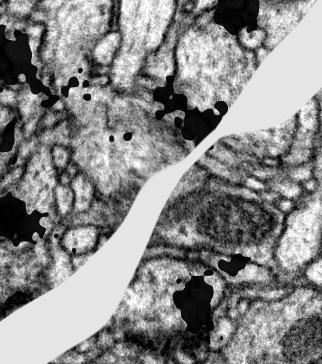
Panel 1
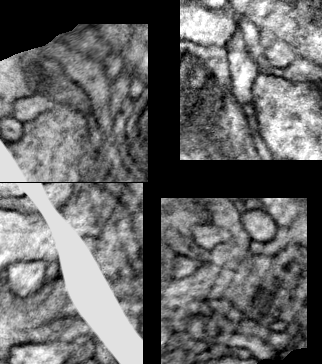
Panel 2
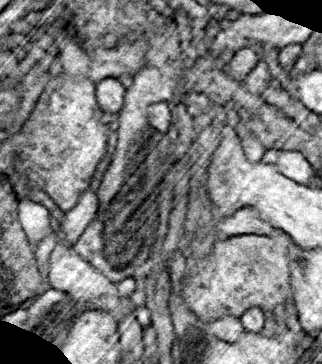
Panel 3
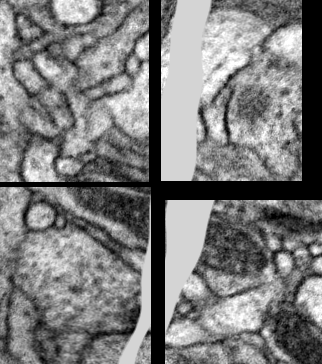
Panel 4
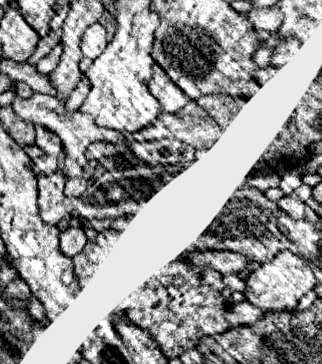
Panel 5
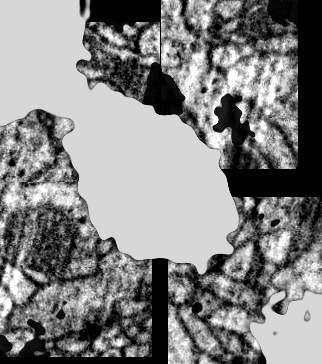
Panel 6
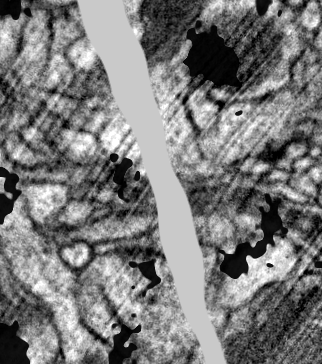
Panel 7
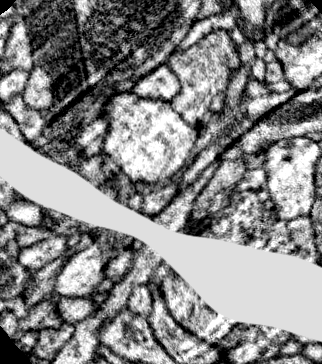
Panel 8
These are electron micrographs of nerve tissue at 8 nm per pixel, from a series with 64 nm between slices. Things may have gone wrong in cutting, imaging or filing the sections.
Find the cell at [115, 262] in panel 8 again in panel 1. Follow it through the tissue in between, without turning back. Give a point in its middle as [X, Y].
[83, 193]

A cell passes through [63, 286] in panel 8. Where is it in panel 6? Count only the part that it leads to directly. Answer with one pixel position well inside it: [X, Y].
[199, 0]

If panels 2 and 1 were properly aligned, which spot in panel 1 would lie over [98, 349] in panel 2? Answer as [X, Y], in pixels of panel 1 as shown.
[9, 92]

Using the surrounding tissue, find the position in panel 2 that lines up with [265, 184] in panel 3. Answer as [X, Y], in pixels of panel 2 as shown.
[47, 240]

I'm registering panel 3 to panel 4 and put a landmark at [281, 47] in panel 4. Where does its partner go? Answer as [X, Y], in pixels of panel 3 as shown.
[320, 262]

